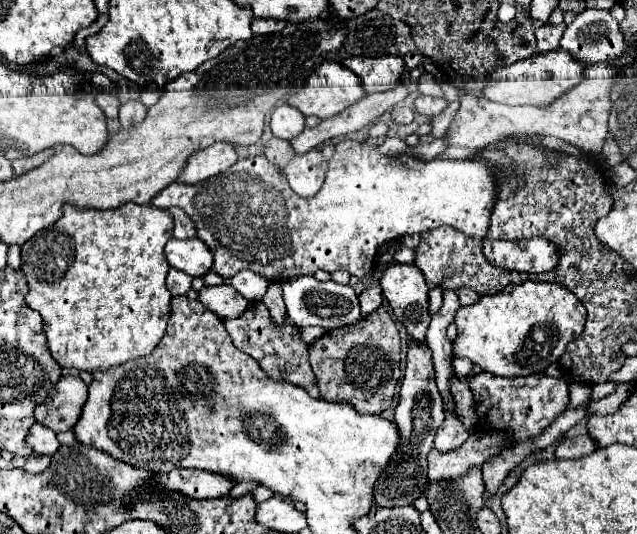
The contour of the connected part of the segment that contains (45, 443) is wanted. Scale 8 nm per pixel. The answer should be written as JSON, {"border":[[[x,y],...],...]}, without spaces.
{"border":[[[34,424],[30,428],[30,434],[26,436],[26,440],[36,454],[44,454],[44,456],[52,456],[60,448],[56,434],[44,424]]]}

